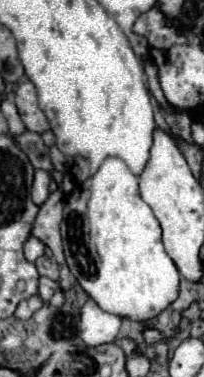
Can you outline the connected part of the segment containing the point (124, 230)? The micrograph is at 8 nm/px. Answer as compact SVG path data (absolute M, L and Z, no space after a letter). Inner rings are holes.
M107 157L99 171L91 179L76 184L73 191L75 189L85 191L85 197L75 197L73 203L75 213L83 217L83 231L85 227L91 231L99 263L95 265L95 273L69 269L70 272L103 311L135 321L155 317L177 299L181 275L173 259L163 249L159 221L151 207L141 199L137 177L121 159ZM84 219L89 219L89 223Z

